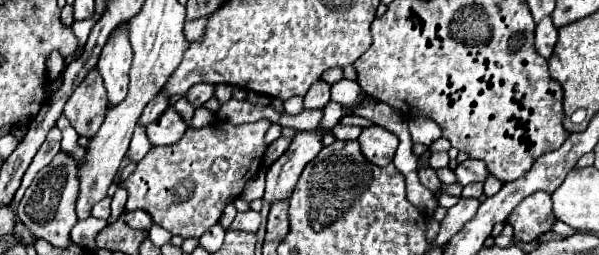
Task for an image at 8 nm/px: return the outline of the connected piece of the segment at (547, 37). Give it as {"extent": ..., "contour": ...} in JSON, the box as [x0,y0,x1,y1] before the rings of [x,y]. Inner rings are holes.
{"extent":[536,16,558,60],"contour":[[[546,16],[538,26],[536,26],[536,50],[542,58],[550,60],[554,44],[558,42],[558,28],[552,24],[552,18]]]}

